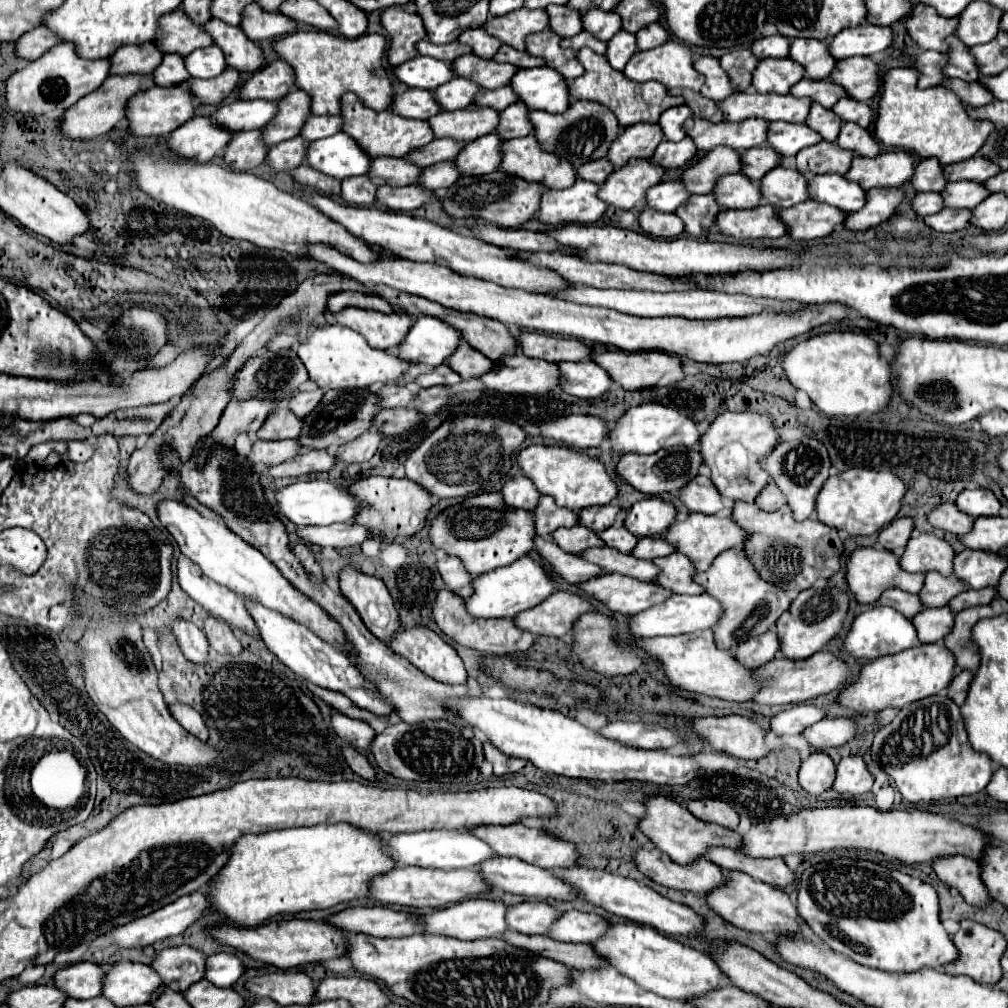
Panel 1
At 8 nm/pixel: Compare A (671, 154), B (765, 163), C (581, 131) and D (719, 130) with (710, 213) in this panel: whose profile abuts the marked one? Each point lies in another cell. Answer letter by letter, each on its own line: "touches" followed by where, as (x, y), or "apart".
A: apart
B: apart
C: apart
D: apart

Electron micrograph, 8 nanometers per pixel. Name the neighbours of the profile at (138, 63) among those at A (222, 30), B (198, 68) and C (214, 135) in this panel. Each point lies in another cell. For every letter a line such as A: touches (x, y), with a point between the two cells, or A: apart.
A: apart
B: apart
C: apart

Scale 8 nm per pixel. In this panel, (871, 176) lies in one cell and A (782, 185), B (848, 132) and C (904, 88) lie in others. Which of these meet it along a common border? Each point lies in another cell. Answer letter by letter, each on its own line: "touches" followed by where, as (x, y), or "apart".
A: apart
B: touches (869, 156)
C: touches (905, 150)

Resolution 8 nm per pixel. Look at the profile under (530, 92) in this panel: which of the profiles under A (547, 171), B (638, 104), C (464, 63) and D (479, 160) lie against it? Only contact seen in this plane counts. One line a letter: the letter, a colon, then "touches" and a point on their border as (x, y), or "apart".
A: apart
B: touches (569, 91)
C: touches (512, 76)
D: apart

